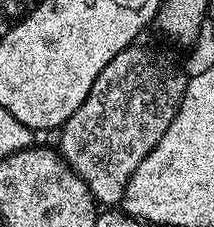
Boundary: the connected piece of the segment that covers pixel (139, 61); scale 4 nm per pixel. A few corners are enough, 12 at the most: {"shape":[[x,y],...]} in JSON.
{"shape":[[128,45],[60,130],[102,206],[163,139],[189,77]]}

